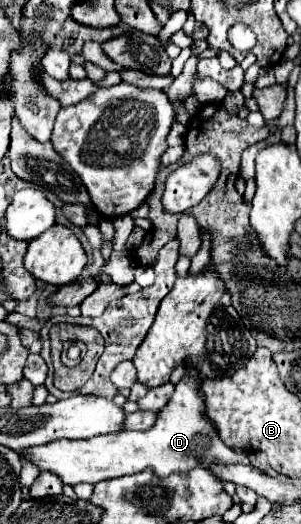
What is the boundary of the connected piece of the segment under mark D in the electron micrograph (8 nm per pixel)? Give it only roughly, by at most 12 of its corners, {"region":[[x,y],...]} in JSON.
{"region":[[185,375],[149,431],[29,447],[63,485],[249,463]]}

